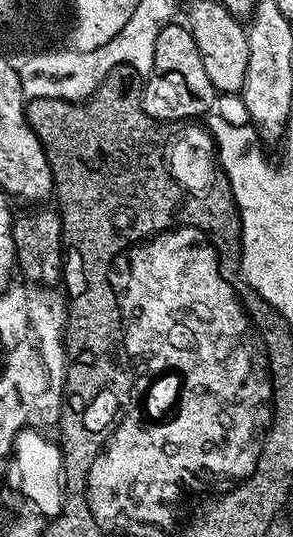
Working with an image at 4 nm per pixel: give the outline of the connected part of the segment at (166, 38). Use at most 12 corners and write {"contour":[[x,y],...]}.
{"contour":[[162,28],[143,111],[199,120],[216,97],[190,29]]}

